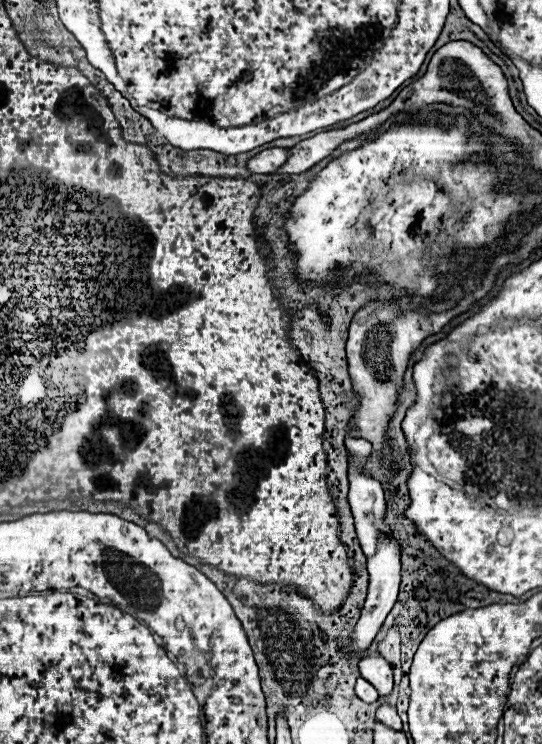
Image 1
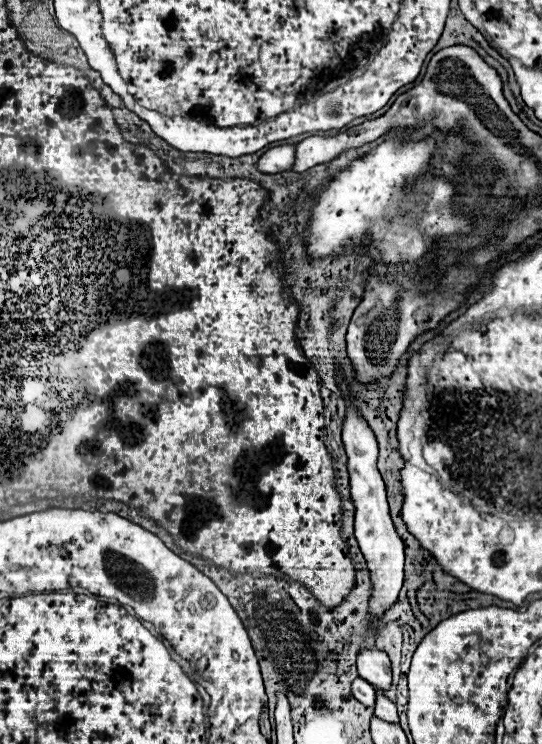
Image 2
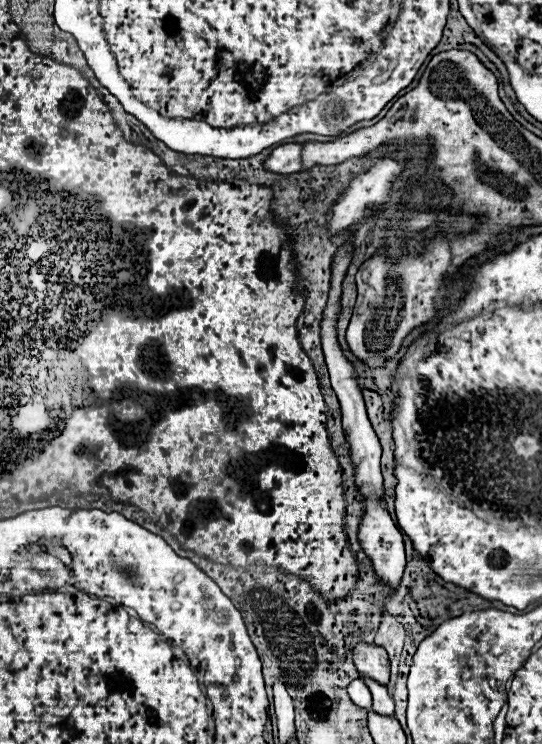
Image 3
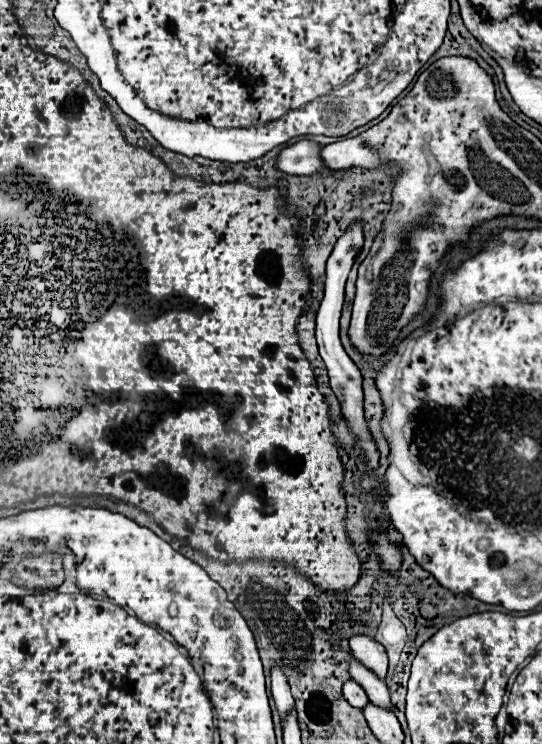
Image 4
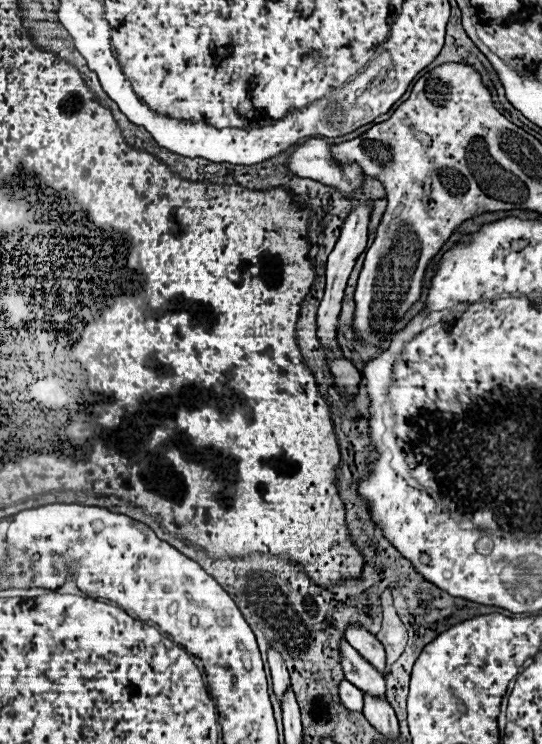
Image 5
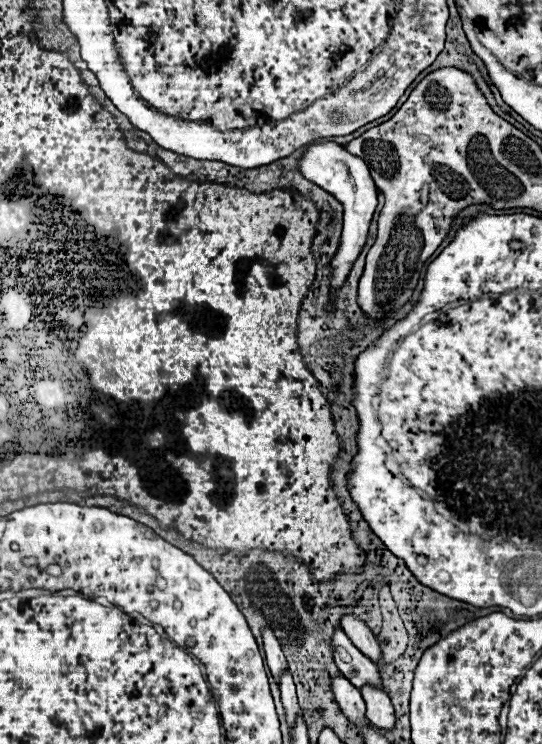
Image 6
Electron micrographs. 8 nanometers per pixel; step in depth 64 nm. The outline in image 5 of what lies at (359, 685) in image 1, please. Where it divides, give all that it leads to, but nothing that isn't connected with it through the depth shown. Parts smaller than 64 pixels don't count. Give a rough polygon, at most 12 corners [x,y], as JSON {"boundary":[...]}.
{"boundary":[[342,680],[340,700],[348,710],[362,710],[364,692]]}

